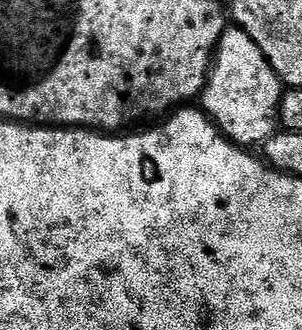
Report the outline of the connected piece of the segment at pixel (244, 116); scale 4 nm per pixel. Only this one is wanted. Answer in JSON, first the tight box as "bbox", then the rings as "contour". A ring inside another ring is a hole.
{"bbox":[200,33,284,148],"contour":[[[234,33],[223,34],[218,42],[200,106],[231,142],[243,148],[258,148],[279,129],[278,105],[282,103],[284,83],[264,52],[246,34]]]}

